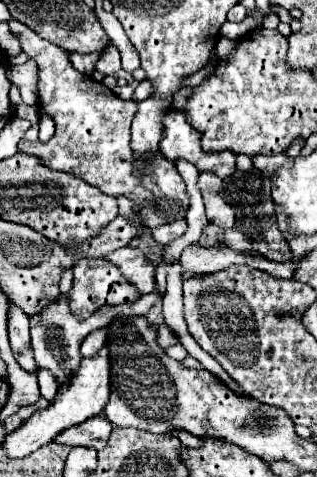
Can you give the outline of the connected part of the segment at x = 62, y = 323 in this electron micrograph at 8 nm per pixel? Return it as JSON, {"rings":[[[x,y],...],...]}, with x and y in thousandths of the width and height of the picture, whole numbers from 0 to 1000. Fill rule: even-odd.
{"rings":[[[483,610],[476,618],[464,614],[457,623],[445,623],[432,635],[394,635],[394,639],[369,639],[369,644],[319,644],[306,648],[306,656],[293,656],[281,669],[256,673],[243,665],[230,665],[224,648],[218,648],[218,623],[186,623],[180,631],[155,631],[155,639],[142,639],[142,652],[91,665],[98,673],[98,723],[104,723],[104,744],[110,744],[110,761],[117,774],[148,774],[174,786],[180,803],[199,807],[205,799],[224,799],[230,782],[243,778],[243,769],[256,765],[256,740],[249,727],[262,719],[262,711],[293,694],[293,690],[319,690],[331,681],[344,681],[350,669],[363,669],[369,660],[464,660],[464,652],[508,627],[508,610]]]}

